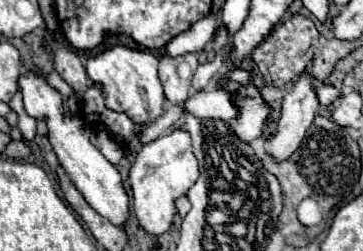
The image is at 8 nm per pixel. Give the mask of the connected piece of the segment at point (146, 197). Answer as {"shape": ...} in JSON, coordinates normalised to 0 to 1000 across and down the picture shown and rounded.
{"shape":[[[479,506],[463,538],[435,546],[402,570],[375,618],[369,657],[358,665],[358,745],[369,769],[369,841],[386,896],[424,936],[441,936],[468,912],[474,865],[485,849],[479,801],[518,769],[529,729],[540,729],[551,681],[540,625],[529,610],[523,538],[507,514]]]}

